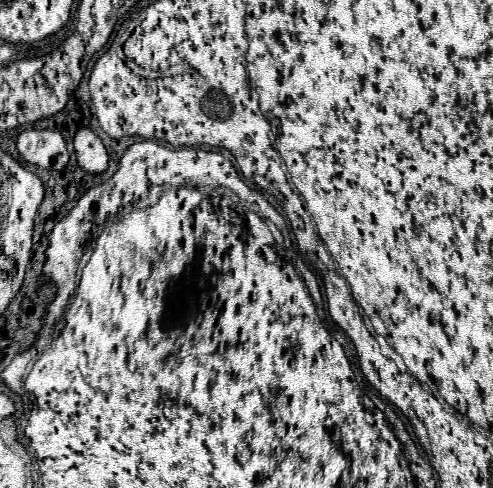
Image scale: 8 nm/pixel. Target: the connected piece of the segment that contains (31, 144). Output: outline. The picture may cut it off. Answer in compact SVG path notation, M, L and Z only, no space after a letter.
M23 130L17 136L17 150L25 162L61 170L69 162L69 152L61 132L57 130Z

